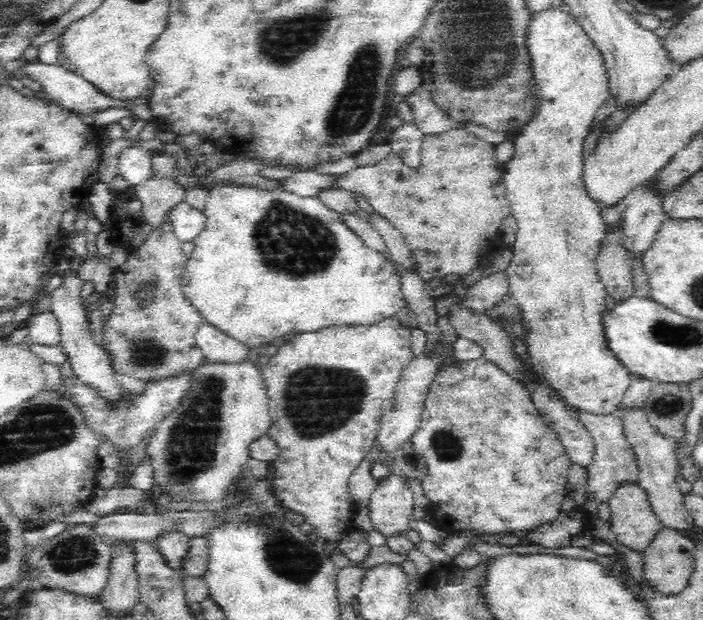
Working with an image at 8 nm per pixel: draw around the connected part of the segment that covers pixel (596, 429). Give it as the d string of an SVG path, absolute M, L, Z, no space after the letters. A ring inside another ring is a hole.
M579 411L581 421L588 427L594 441L593 461L587 465L587 488L591 496L599 504L607 501L615 490L623 488L626 485L638 485L640 478L640 467L638 459L628 440L623 420L616 413L607 415L594 415Z

